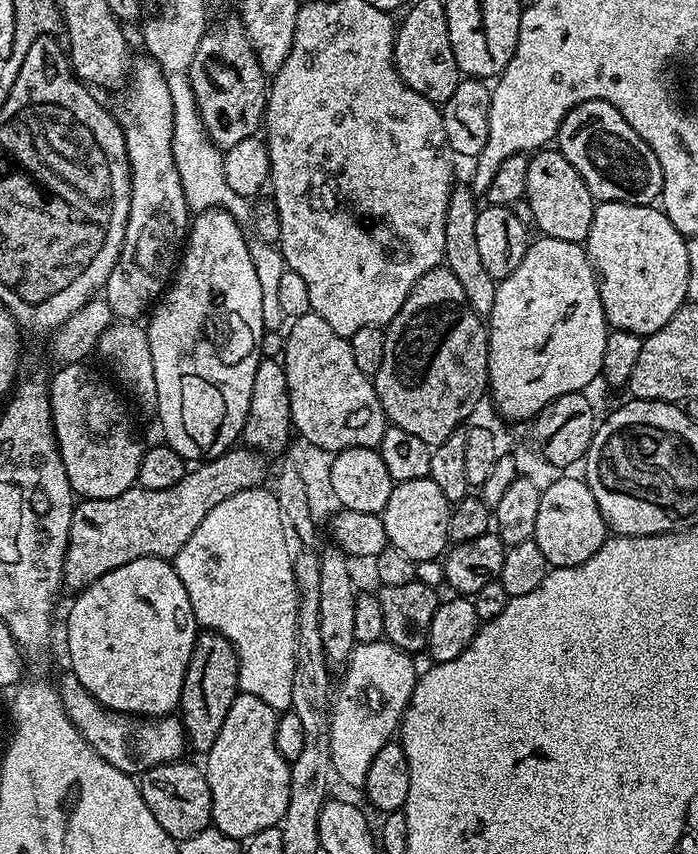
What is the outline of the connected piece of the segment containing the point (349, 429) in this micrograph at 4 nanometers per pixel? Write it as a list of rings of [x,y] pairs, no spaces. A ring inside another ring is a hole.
[[[304,310],[291,324],[292,321],[286,328],[288,337],[284,340],[282,363],[290,394],[293,429],[306,443],[321,448],[327,454],[335,454],[347,448],[376,448],[386,427],[384,407],[376,393],[375,383],[369,376],[362,374],[362,370],[358,370],[351,343],[345,337],[334,334],[330,325],[311,310]]]

